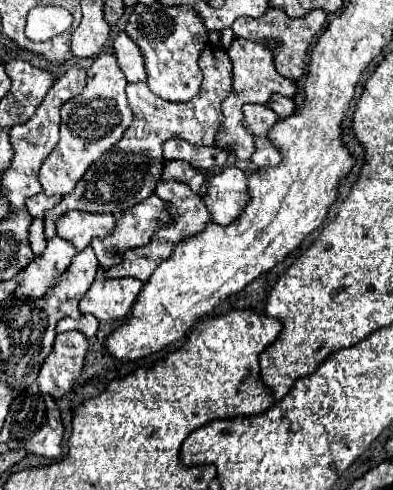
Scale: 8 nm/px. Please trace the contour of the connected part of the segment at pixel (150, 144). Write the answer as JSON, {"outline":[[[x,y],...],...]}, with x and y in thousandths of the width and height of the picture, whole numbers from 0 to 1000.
{"outline":[[[527,92],[511,104],[511,145],[517,145],[517,173],[511,186],[496,194],[496,202],[476,210],[425,210],[384,190],[369,165],[328,169],[323,173],[323,198],[328,218],[338,227],[338,251],[328,255],[323,271],[303,284],[303,296],[282,304],[282,312],[262,316],[221,353],[211,357],[211,369],[150,410],[135,427],[115,435],[115,480],[120,488],[140,484],[140,451],[181,431],[221,431],[221,435],[288,435],[303,439],[338,418],[359,414],[369,402],[379,402],[394,390],[394,378],[410,361],[415,345],[415,312],[410,292],[425,284],[471,284],[491,296],[542,296],[552,263],[567,247],[567,231],[557,222],[557,210],[578,190],[588,186],[588,124],[578,108],[557,96]]]}

